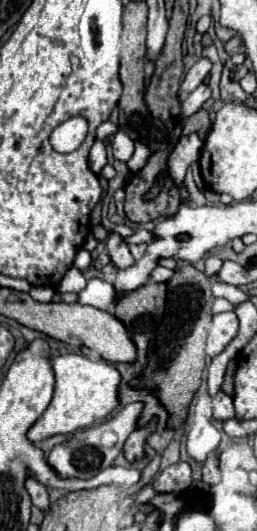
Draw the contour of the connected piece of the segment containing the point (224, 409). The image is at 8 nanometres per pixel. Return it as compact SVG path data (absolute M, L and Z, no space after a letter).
M219 390L213 398L213 418L217 420L227 420L235 416L235 406L233 406L233 398L227 396L223 390Z

